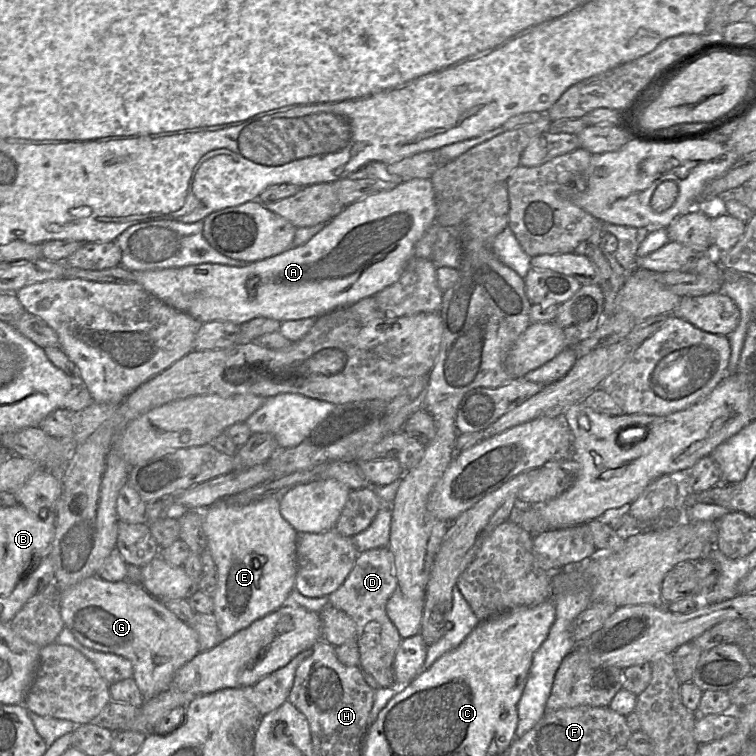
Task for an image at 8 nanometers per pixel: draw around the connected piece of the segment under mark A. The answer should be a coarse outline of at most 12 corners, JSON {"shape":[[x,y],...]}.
{"shape":[[415,178],[246,266],[132,272],[201,323],[318,318],[398,281],[435,221]]}

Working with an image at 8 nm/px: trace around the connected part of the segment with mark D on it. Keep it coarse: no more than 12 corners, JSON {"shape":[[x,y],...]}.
{"shape":[[388,547],[360,552],[329,605],[356,626],[359,666],[395,684],[402,638]]}

